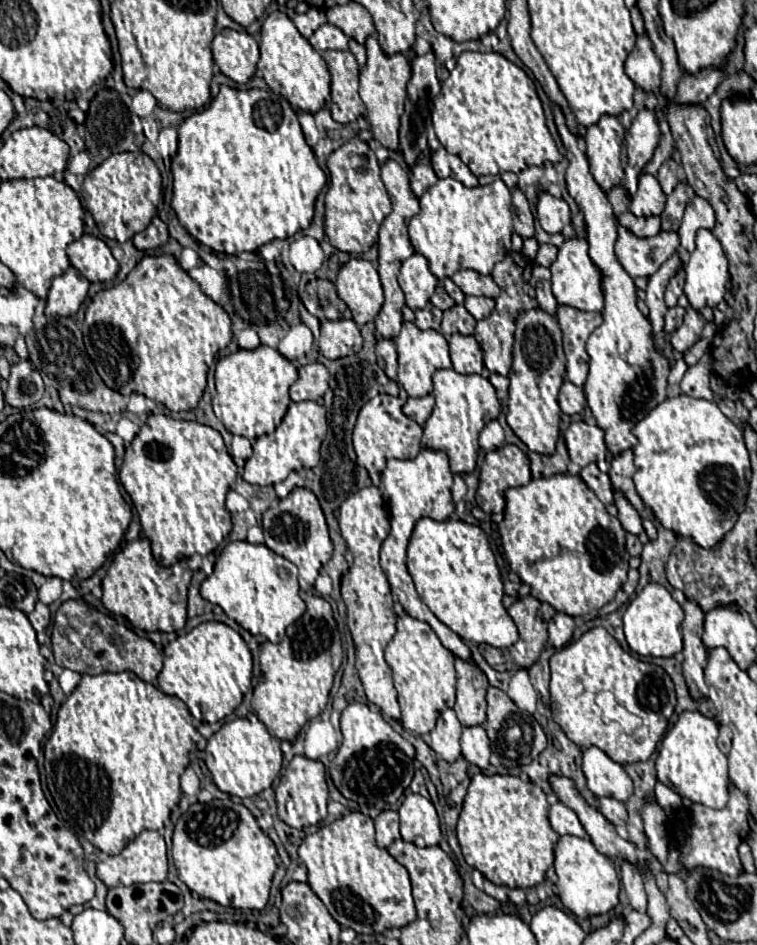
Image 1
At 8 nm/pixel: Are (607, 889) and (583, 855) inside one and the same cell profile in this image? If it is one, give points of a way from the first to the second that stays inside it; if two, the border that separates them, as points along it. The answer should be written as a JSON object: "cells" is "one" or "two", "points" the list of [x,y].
{"cells":"one","points":[[606,890]]}

